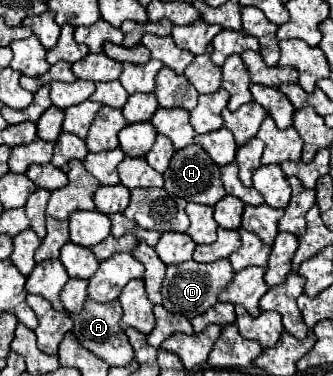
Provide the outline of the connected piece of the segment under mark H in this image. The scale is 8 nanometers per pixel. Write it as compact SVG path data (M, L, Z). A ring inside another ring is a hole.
M192 143L174 153L170 167L164 171L164 189L170 195L186 199L188 203L204 203L204 205L216 205L226 195L220 181L220 167L214 165L214 161L210 161L210 155L198 143Z

